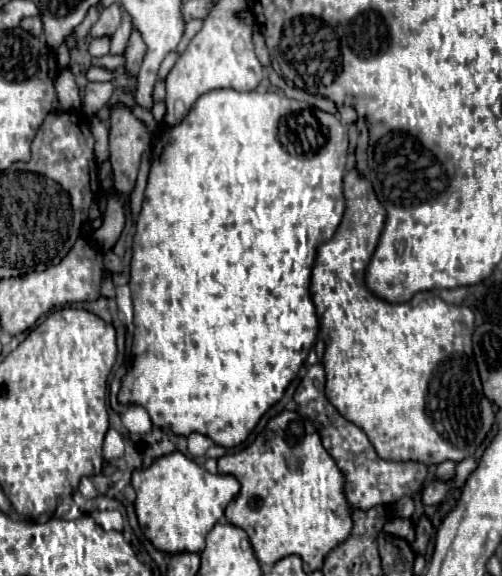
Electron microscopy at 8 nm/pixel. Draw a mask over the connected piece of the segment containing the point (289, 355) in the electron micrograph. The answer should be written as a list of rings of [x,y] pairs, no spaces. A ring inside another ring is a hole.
[[[211,90],[207,94],[203,94],[201,98],[197,98],[197,102],[193,104],[193,108],[189,110],[189,114],[175,126],[167,126],[163,130],[163,134],[159,134],[155,138],[155,144],[153,144],[153,160],[151,160],[151,172],[149,172],[149,180],[147,180],[147,188],[145,188],[145,200],[143,200],[143,208],[139,212],[139,218],[137,218],[137,226],[135,226],[135,236],[133,236],[133,246],[131,246],[131,280],[129,280],[129,288],[131,288],[131,296],[133,296],[133,314],[135,314],[135,340],[133,340],[133,354],[135,354],[135,360],[133,360],[133,366],[131,370],[123,376],[121,380],[121,390],[119,390],[119,402],[121,404],[139,404],[143,406],[147,412],[149,412],[149,418],[155,426],[159,428],[167,428],[175,434],[181,434],[181,436],[189,436],[191,432],[199,432],[203,436],[209,436],[213,438],[215,444],[219,446],[225,446],[225,448],[231,448],[231,446],[237,446],[241,444],[249,432],[255,428],[255,424],[259,422],[259,418],[275,404],[281,400],[285,388],[289,386],[289,382],[297,376],[299,368],[305,364],[305,358],[309,354],[309,350],[313,348],[315,344],[315,338],[317,338],[317,330],[319,330],[319,320],[317,320],[317,314],[315,314],[315,304],[311,300],[311,292],[309,292],[309,278],[311,278],[311,268],[313,268],[313,260],[315,260],[315,250],[317,246],[321,246],[323,242],[327,242],[341,218],[343,218],[343,212],[345,212],[345,200],[343,200],[343,174],[345,174],[345,160],[347,160],[347,128],[343,132],[343,124],[333,116],[333,114],[327,114],[307,102],[299,102],[299,100],[291,100],[287,98],[285,94],[279,94],[279,92],[237,92],[237,90]]]

